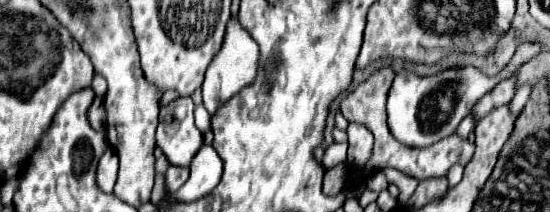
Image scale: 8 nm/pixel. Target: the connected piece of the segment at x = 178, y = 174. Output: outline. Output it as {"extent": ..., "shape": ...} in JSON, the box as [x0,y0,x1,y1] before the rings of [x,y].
{"extent":[165,166,189,194],"shape":[[[169,166],[167,174],[165,174],[165,192],[171,194],[175,190],[179,190],[189,178],[189,168],[179,168],[179,166]]]}

